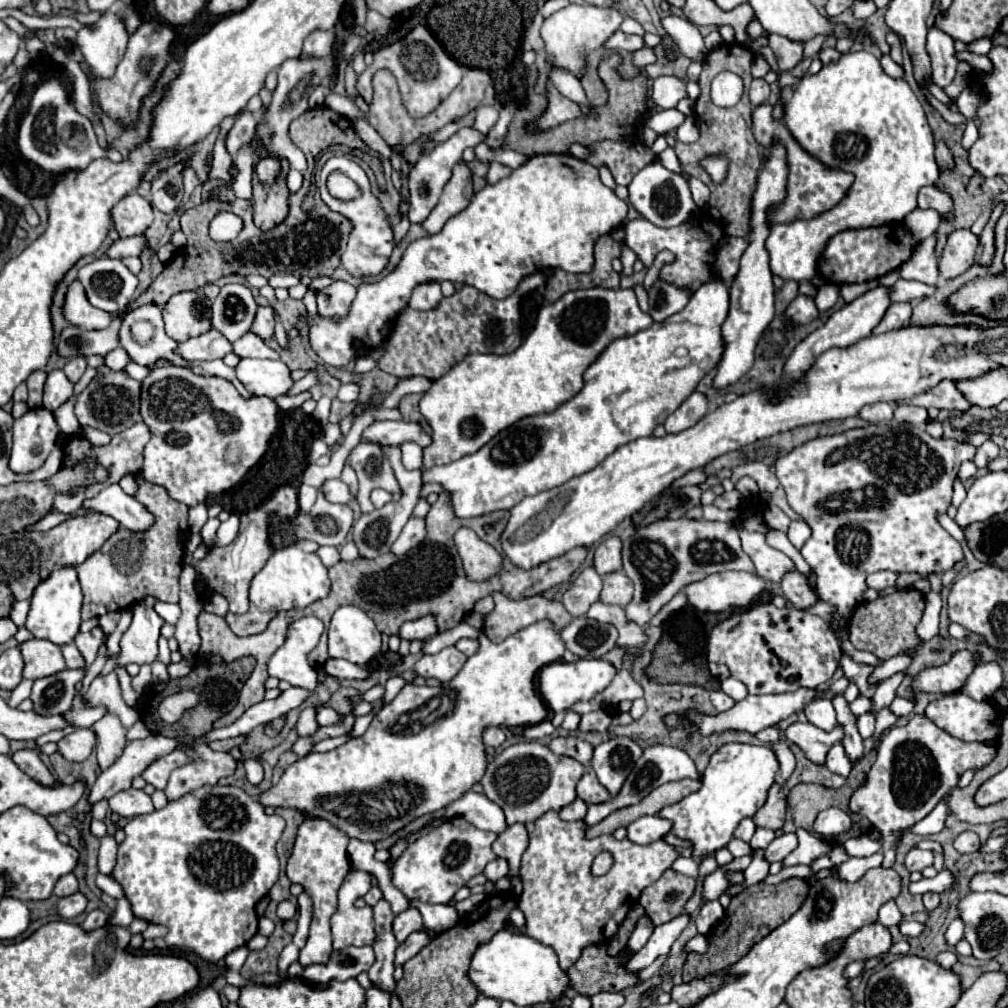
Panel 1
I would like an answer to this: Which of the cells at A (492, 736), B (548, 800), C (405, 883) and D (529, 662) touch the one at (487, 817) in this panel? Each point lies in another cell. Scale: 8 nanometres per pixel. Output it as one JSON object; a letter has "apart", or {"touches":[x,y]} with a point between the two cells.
{"A":"apart","B":{"touches":[497,805]},"C":{"touches":[473,824]},"D":{"touches":[456,799]}}

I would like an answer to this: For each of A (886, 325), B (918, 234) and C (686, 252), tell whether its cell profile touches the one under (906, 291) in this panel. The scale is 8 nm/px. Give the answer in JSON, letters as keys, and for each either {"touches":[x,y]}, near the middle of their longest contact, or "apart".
{"A":{"touches":[900,301]},"B":"apart","C":"apart"}

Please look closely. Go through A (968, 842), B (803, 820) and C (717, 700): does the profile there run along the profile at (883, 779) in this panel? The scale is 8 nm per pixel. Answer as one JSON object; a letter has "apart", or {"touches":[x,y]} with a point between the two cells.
{"A":"apart","B":{"touches":[857,787]},"C":"apart"}

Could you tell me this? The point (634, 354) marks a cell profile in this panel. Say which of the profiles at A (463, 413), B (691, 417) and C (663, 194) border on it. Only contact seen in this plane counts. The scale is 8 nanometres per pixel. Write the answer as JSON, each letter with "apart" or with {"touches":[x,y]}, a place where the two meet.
{"A":{"touches":[542,412]},"B":{"touches":[679,405]},"C":"apart"}

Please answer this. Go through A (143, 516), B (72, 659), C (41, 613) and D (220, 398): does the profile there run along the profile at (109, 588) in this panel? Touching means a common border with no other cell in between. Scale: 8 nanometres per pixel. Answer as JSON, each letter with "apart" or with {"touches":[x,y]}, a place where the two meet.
{"A":{"touches":[148,511]},"B":"apart","C":{"touches":[81,592]},"D":{"touches":[163,490]}}

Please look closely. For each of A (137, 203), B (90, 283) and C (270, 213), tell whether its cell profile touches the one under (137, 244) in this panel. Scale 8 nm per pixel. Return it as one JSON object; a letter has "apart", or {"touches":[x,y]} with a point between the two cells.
{"A":{"touches":[131,235]},"B":{"touches":[112,258]},"C":"apart"}

